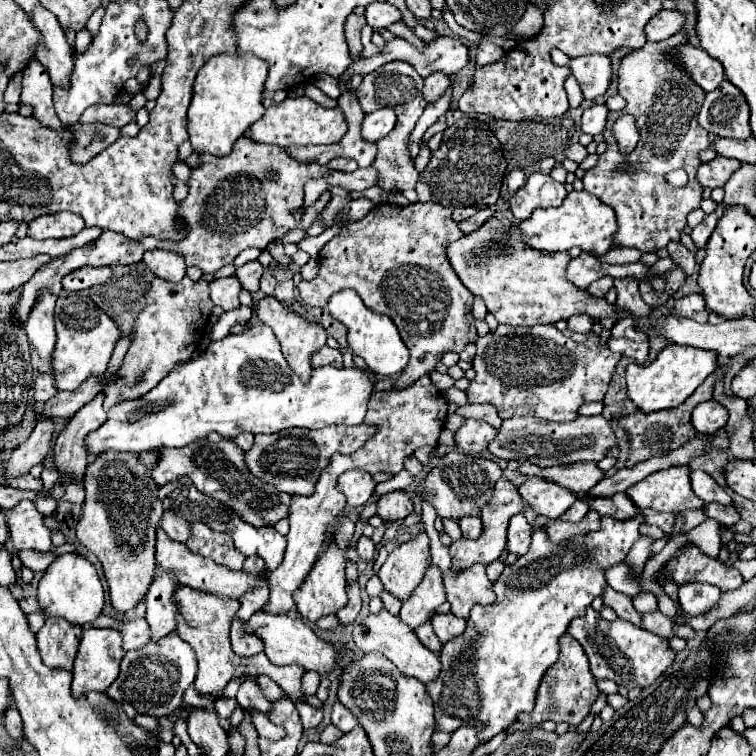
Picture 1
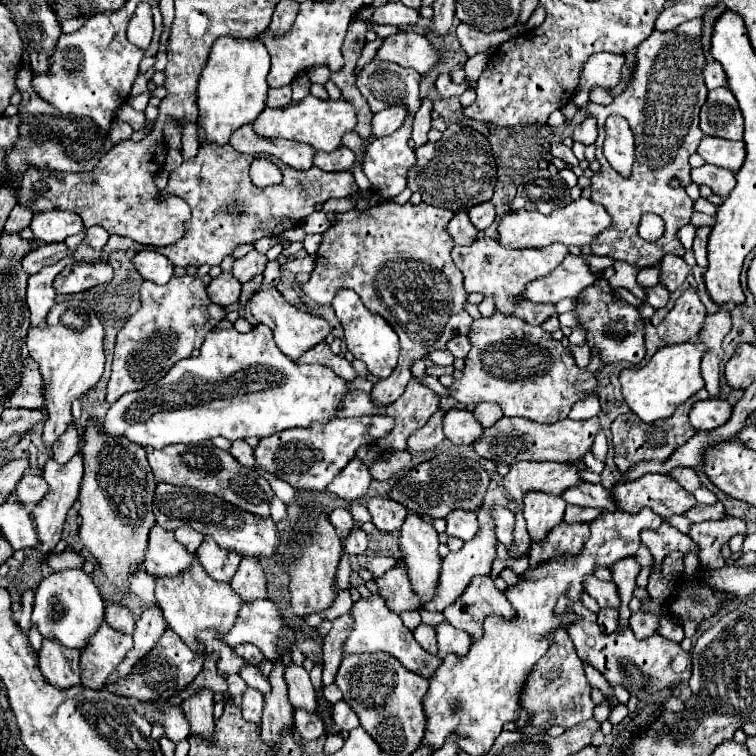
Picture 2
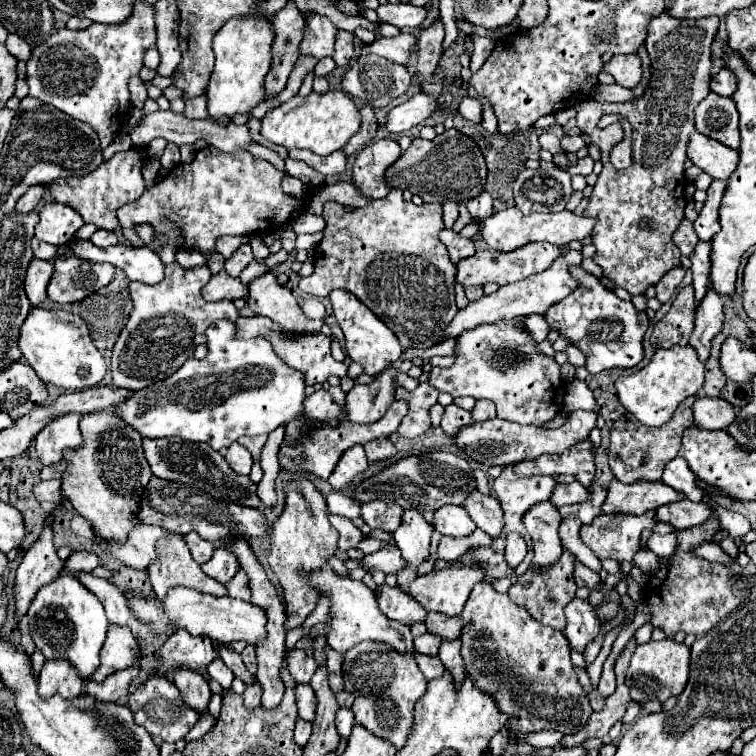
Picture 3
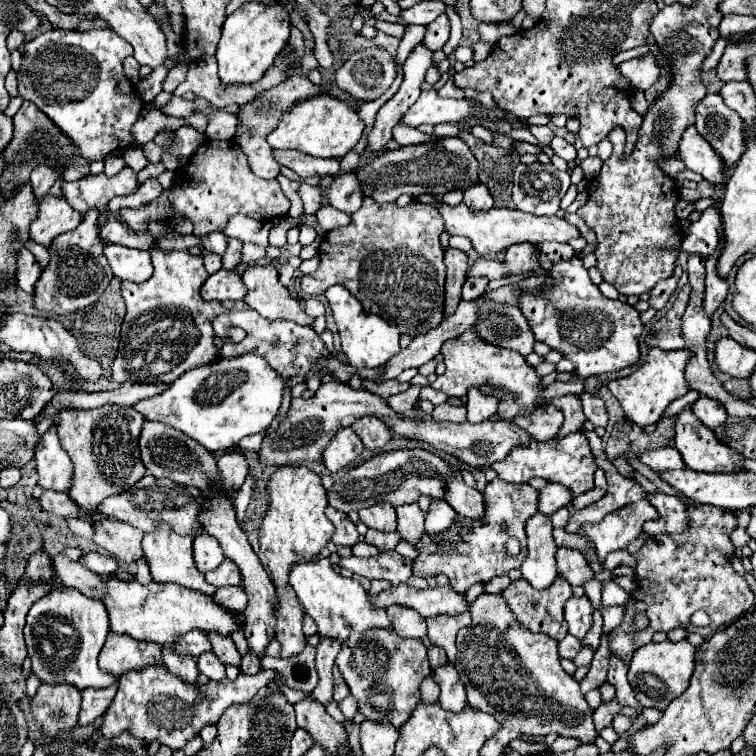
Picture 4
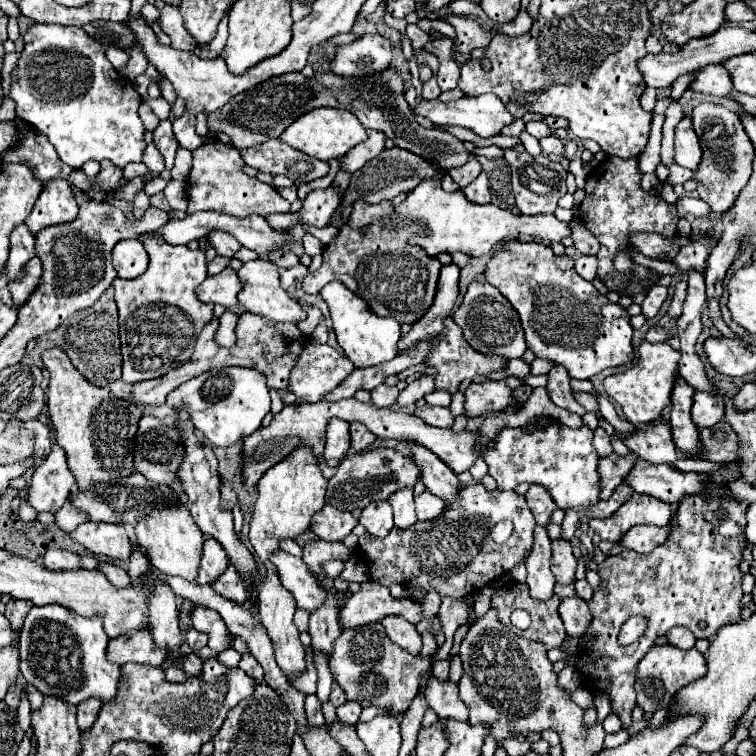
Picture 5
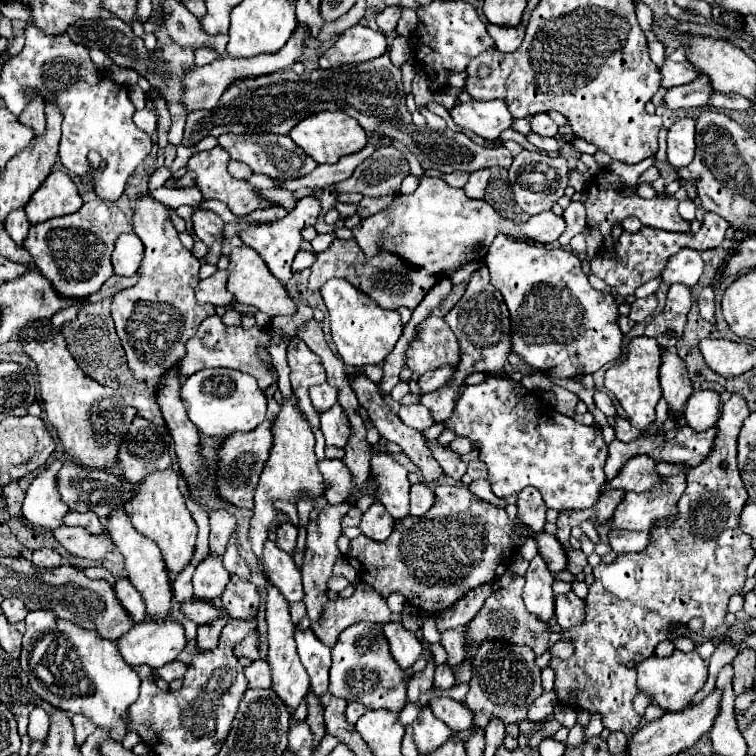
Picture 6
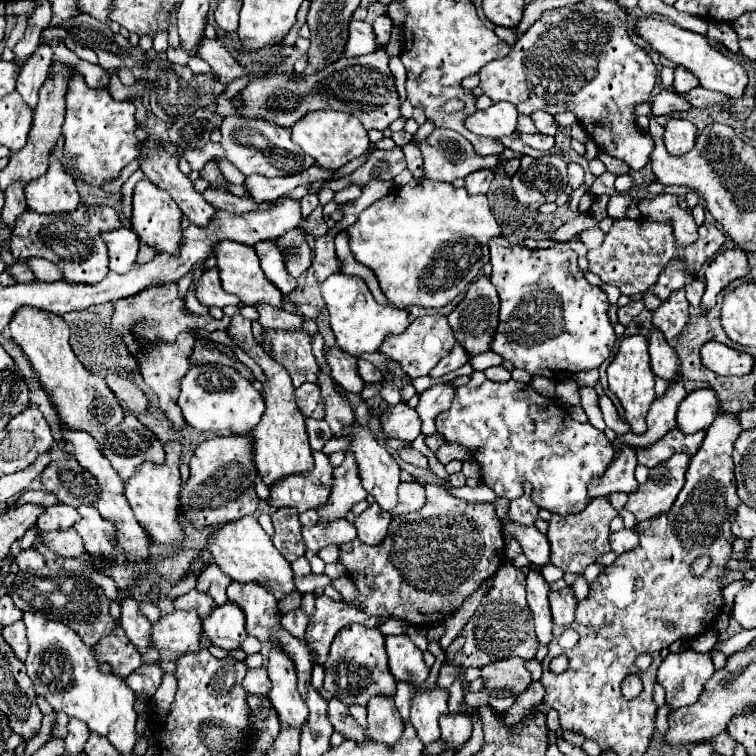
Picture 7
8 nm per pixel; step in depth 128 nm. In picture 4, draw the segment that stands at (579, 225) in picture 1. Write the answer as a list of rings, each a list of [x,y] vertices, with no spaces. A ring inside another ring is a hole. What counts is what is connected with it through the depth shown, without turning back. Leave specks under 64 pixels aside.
[[[434,196],[438,204],[438,212],[444,218],[444,230],[450,236],[464,236],[472,242],[472,248],[478,252],[478,256],[492,256],[500,250],[506,250],[512,244],[520,242],[532,242],[542,244],[548,240],[554,242],[568,242],[570,238],[580,236],[578,228],[568,224],[564,218],[558,216],[532,216],[524,214],[520,210],[508,210],[508,208],[490,208],[490,210],[468,210],[466,204],[448,206],[438,196]]]

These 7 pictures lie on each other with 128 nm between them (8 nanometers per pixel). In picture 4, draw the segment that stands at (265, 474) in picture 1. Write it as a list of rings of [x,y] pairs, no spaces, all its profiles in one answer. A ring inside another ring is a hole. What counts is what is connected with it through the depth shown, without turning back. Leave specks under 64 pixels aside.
[[[412,384],[408,390],[404,390],[404,392],[396,394],[396,396],[390,396],[390,398],[388,398],[388,404],[390,404],[396,412],[400,412],[400,414],[408,414],[408,412],[414,408],[414,404],[418,402],[420,390],[422,390],[422,386],[414,386],[414,384]]]

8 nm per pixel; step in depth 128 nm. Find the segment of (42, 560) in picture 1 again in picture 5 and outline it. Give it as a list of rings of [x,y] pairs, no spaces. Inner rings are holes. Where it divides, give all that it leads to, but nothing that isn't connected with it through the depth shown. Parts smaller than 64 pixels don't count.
[[[100,562],[100,572],[102,572],[102,574],[106,574],[106,578],[108,578],[116,588],[130,588],[130,586],[132,586],[130,576],[128,576],[128,574],[126,574],[126,570],[122,570],[120,566]]]

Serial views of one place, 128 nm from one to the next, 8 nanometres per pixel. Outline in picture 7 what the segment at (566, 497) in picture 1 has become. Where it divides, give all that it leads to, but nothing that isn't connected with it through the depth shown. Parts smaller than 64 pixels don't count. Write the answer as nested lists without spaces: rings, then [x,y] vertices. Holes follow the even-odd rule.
[[[534,570],[528,574],[528,604],[534,614],[534,624],[536,624],[536,636],[538,642],[548,646],[552,640],[552,616],[550,616],[550,606],[548,606],[548,582]]]

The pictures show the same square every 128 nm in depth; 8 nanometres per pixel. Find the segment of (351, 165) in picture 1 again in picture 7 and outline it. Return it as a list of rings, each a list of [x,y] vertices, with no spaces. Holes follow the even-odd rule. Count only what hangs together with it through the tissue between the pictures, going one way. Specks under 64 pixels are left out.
[[[234,114],[234,116],[224,118],[220,132],[222,132],[220,144],[226,150],[226,158],[246,176],[248,174],[260,174],[268,178],[270,176],[290,176],[314,164],[314,160],[290,140],[288,128],[280,128],[264,120],[252,120],[252,118],[242,118]]]

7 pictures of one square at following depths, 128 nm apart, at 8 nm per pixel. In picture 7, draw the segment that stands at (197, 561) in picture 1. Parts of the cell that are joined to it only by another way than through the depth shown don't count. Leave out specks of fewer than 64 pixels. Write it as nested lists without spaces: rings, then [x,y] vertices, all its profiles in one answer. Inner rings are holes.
[[[36,528],[36,536],[42,540],[44,546],[48,546],[56,556],[60,558],[70,558],[70,556],[82,556],[84,546],[80,536],[76,534],[74,528],[70,530],[60,530],[60,532],[40,532]]]

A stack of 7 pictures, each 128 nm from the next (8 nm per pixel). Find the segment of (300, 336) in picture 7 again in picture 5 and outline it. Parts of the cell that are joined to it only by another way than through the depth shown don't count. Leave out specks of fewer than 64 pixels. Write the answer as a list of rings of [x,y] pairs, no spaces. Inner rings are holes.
[[[312,338],[308,340],[308,344],[304,344],[304,352],[300,352],[296,368],[292,368],[292,380],[288,382],[286,392],[292,392],[298,398],[298,402],[318,402],[326,392],[336,388],[354,369],[352,362],[334,348],[330,348],[328,344],[320,344],[318,340]]]

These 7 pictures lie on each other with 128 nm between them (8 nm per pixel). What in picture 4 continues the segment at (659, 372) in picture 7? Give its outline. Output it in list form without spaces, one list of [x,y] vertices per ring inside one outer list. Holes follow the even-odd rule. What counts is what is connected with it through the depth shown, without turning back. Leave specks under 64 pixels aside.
[[[690,408],[676,414],[674,446],[682,454],[682,460],[696,472],[740,472],[744,458],[732,448],[726,448],[716,440],[710,428],[700,424]]]

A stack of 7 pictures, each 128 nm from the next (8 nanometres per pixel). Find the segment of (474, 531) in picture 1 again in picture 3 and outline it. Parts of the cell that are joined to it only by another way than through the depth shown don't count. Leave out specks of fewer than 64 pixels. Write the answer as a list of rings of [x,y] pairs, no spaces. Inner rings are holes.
[[[444,506],[434,512],[432,528],[442,536],[470,536],[476,530],[476,524],[468,518],[468,512],[462,506]]]

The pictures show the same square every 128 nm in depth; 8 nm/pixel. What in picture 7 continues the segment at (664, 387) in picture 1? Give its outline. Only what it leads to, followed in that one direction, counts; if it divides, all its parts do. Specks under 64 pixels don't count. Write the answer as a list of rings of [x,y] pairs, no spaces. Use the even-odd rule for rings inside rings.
[[[626,336],[620,340],[618,354],[608,366],[608,384],[610,390],[618,396],[624,412],[626,412],[626,422],[630,424],[630,430],[634,434],[644,434],[646,432],[646,414],[650,404],[656,400],[654,392],[654,372],[650,368],[650,354],[648,354],[648,340],[644,336]]]

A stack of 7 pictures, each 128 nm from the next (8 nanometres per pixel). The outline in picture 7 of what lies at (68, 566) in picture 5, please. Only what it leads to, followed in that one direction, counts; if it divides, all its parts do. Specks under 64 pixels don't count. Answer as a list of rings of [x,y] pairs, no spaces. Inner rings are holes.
[[[26,550],[26,552],[18,552],[12,556],[12,562],[18,564],[18,568],[22,572],[30,572],[30,570],[40,570],[44,568],[44,558],[38,550]]]

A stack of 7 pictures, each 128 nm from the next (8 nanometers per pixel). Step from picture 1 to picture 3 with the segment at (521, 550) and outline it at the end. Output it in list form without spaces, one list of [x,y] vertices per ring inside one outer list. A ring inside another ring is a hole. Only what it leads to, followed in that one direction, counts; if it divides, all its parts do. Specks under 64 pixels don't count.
[[[476,490],[476,492],[472,492],[472,496],[468,496],[468,500],[464,500],[462,506],[466,508],[468,516],[474,520],[476,528],[484,530],[492,538],[500,536],[504,518],[502,518],[500,504],[496,502],[494,496],[484,496]]]

